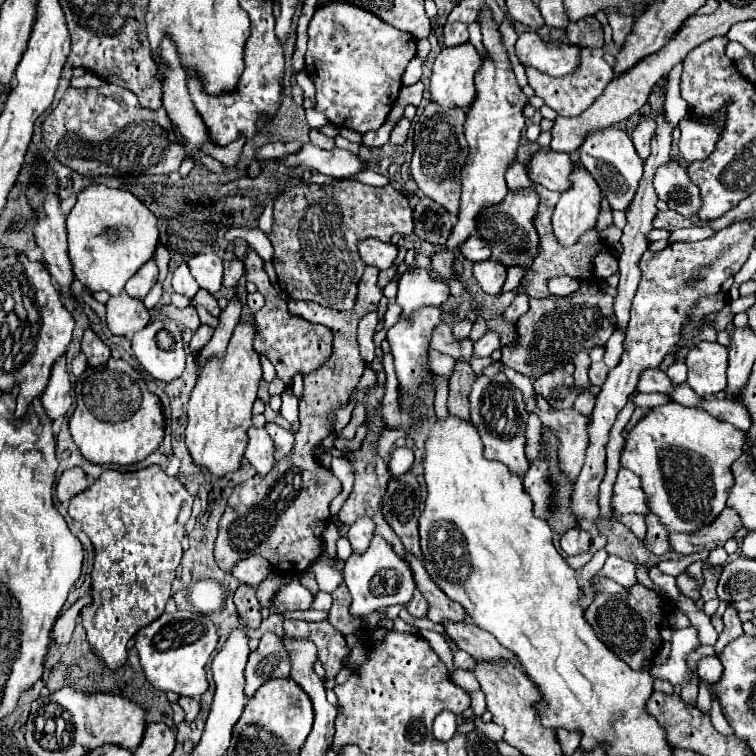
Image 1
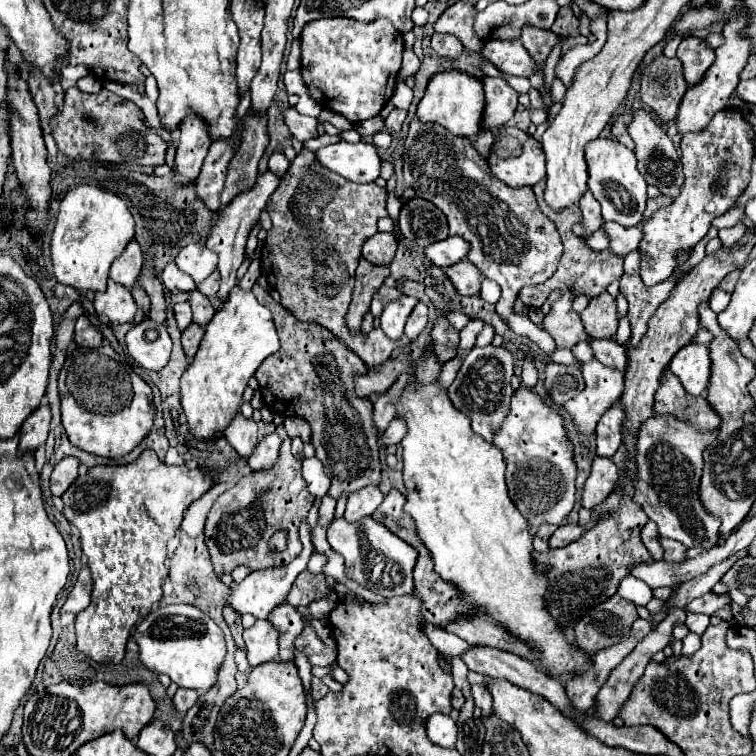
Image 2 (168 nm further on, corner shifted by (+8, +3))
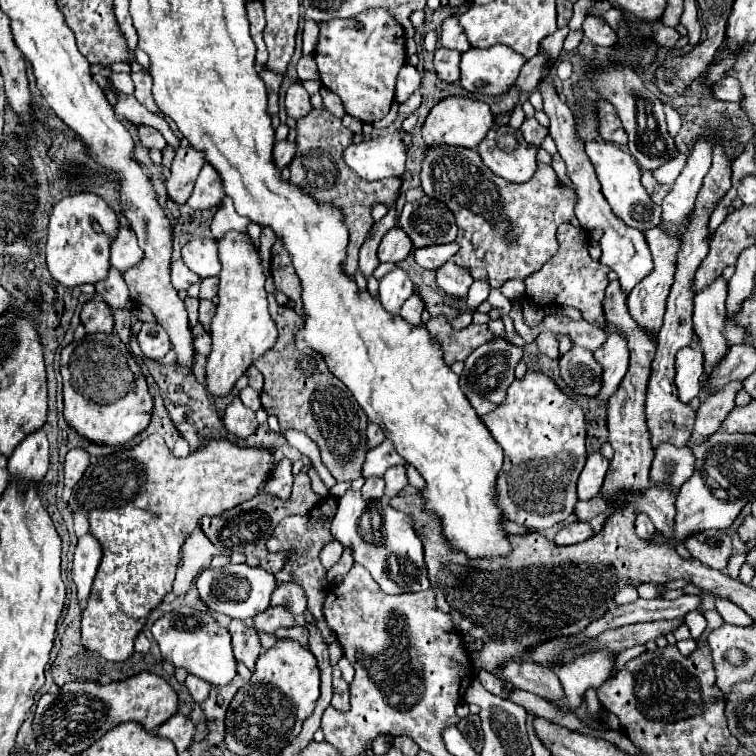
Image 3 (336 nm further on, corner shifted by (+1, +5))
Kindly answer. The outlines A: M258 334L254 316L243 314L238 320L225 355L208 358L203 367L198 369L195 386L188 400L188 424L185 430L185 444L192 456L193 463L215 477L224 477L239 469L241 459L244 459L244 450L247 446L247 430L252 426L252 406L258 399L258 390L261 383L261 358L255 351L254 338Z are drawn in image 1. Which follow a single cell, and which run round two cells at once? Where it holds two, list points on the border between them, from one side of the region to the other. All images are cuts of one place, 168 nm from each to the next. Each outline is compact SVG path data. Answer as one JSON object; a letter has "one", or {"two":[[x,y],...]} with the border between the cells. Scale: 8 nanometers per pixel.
{"A":"one"}

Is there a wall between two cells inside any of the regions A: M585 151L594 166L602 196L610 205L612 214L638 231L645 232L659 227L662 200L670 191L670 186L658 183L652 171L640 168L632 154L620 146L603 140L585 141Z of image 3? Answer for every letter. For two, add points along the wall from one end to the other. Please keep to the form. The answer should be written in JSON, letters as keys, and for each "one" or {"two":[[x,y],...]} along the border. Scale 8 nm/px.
{"A":{"two":[[641,168],[641,184],[647,194],[660,204]]}}

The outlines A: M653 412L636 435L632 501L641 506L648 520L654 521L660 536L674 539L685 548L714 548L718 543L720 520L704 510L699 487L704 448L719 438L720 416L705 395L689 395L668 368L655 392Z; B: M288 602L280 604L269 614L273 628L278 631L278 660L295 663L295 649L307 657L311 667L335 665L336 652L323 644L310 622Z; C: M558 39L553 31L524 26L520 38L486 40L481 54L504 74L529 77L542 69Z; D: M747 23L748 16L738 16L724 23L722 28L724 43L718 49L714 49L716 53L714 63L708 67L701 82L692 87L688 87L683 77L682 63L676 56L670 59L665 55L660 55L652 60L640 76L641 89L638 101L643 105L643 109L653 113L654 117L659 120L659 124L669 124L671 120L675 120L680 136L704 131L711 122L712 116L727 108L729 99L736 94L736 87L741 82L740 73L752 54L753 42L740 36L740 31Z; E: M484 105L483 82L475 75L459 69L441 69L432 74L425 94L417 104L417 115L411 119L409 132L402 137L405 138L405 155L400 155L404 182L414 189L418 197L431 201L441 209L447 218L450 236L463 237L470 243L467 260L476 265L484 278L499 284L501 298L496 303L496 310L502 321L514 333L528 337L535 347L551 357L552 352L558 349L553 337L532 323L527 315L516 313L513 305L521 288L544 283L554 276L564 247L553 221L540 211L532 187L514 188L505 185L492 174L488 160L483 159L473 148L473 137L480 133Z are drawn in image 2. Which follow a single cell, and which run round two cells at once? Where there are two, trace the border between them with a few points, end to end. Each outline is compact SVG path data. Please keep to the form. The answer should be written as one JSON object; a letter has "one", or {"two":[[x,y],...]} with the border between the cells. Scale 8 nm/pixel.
{"A":{"two":[[654,414],[672,413],[676,418],[690,422],[696,428],[703,431],[717,429]]},"B":{"two":[[304,616],[302,630],[294,638],[294,646],[296,648]]},"C":{"two":[[520,38],[519,41],[522,46],[542,65]]},"D":{"two":[[688,87],[682,95],[675,119]]},"E":{"two":[[416,115],[421,121],[437,122],[454,134],[472,138]]}}

